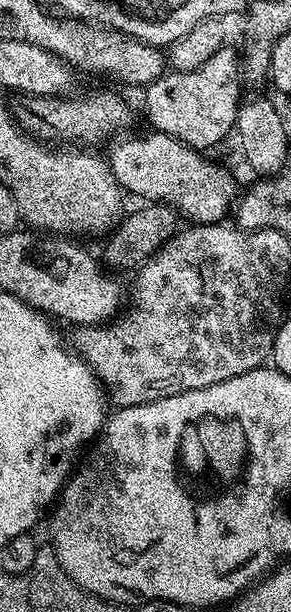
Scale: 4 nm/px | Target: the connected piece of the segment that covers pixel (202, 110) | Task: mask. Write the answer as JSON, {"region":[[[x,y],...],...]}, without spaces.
{"region":[[[224,44],[220,50],[213,52],[213,57],[205,60],[205,64],[201,64],[201,68],[193,68],[193,72],[164,72],[156,82],[151,83],[146,87],[145,94],[147,99],[144,100],[143,106],[147,109],[147,118],[152,122],[154,129],[160,134],[167,134],[170,138],[175,138],[182,142],[184,146],[191,146],[200,152],[206,151],[206,146],[215,146],[222,140],[226,134],[230,135],[235,128],[235,117],[239,114],[239,107],[241,105],[241,93],[239,94],[239,86],[241,87],[241,58],[231,44]]]}

